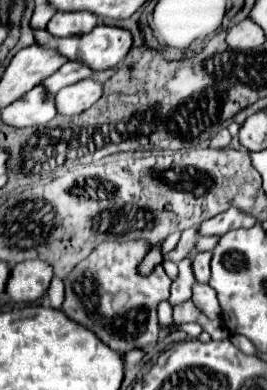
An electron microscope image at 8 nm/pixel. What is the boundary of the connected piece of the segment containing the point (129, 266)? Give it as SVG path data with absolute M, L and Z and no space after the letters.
M145 240L133 242L105 242L99 244L83 264L77 264L65 278L63 312L77 324L89 328L103 344L115 352L129 352L133 348L149 350L157 344L159 322L157 304L169 298L171 278L163 266L157 266L149 276L137 274L137 264L145 258L149 246Z

